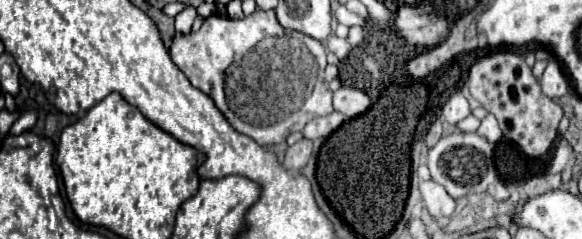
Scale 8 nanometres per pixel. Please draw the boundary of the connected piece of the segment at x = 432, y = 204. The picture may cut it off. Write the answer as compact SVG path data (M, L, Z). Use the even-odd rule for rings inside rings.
M420 182L420 192L424 196L426 208L434 218L448 218L456 210L456 200L448 196L446 188L436 182Z

